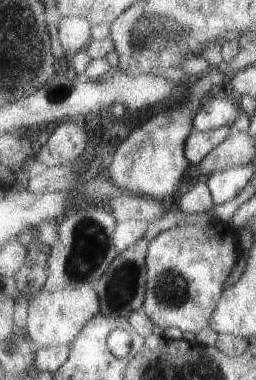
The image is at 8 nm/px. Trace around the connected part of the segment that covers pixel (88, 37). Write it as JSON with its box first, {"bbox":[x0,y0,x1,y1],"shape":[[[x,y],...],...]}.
{"bbox":[59,17,94,55],"shape":[[[65,17],[60,22],[59,39],[65,55],[77,54],[88,48],[94,39],[93,23],[82,17]]]}

